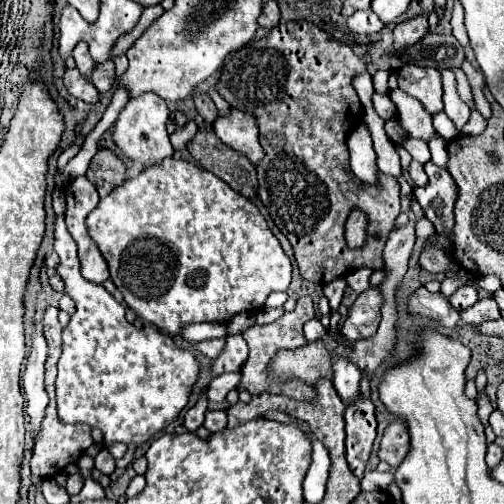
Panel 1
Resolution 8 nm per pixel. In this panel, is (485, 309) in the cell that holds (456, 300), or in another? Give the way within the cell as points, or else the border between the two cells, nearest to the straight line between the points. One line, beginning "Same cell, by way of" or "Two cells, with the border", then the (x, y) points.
Two cells, with the border (460, 313), (463, 310), (466, 310), (467, 308), (473, 306), (473, 304), (475, 304), (475, 302), (478, 302), (481, 298)

